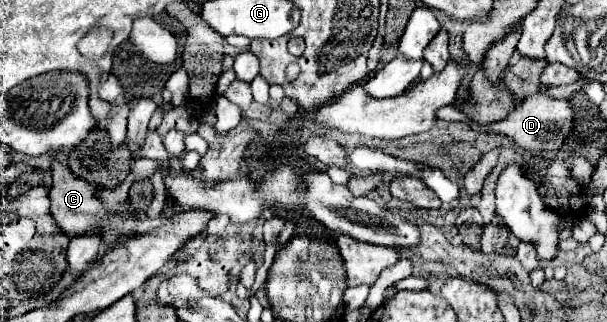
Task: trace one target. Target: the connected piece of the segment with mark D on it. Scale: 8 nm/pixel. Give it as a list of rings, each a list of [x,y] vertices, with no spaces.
[[[544,93],[532,95],[524,101],[518,101],[514,111],[500,123],[494,123],[490,127],[478,127],[476,123],[472,123],[476,129],[484,129],[484,131],[498,131],[504,133],[508,137],[512,137],[516,141],[518,147],[530,151],[530,149],[538,149],[538,147],[550,147],[550,149],[558,149],[562,145],[562,141],[566,139],[566,135],[572,129],[572,107],[568,99],[552,99]]]

